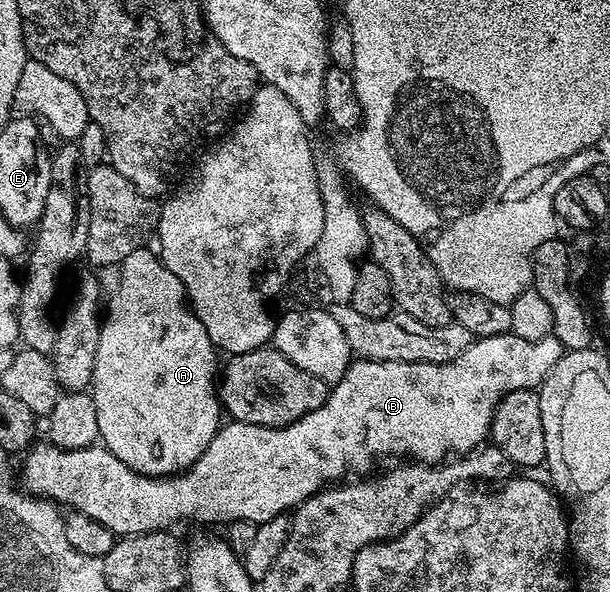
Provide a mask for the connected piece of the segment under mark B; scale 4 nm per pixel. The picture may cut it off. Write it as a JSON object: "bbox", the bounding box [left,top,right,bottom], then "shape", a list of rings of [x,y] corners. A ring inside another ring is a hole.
{"bbox":[21,332,564,538],"shape":[[[506,332],[493,338],[472,339],[469,350],[465,350],[465,354],[461,354],[461,358],[453,358],[453,362],[445,362],[444,364],[377,362],[376,360],[355,358],[352,359],[351,365],[347,367],[342,378],[337,383],[330,385],[325,402],[321,406],[317,406],[317,410],[305,414],[297,422],[286,424],[284,428],[266,428],[256,424],[246,424],[240,420],[224,423],[209,442],[209,446],[205,446],[205,454],[201,454],[201,458],[197,458],[197,462],[193,462],[193,466],[189,466],[183,472],[175,473],[174,476],[140,476],[138,472],[135,472],[129,466],[125,466],[125,462],[121,462],[121,458],[117,458],[108,448],[102,446],[58,448],[50,442],[36,442],[22,457],[22,460],[24,460],[21,484],[32,496],[46,498],[59,506],[68,504],[66,507],[70,511],[84,512],[89,514],[89,518],[97,518],[97,522],[101,522],[101,526],[109,526],[109,530],[119,538],[136,536],[142,532],[167,530],[172,527],[170,524],[175,524],[178,520],[196,520],[199,524],[220,524],[220,526],[231,524],[234,520],[253,522],[255,525],[264,524],[269,522],[269,518],[290,513],[298,508],[301,502],[305,502],[311,497],[313,493],[320,492],[322,488],[342,481],[352,474],[370,473],[374,469],[371,467],[375,464],[375,456],[399,456],[395,458],[406,458],[411,462],[422,462],[435,466],[456,454],[474,452],[488,439],[491,430],[491,419],[495,413],[495,408],[499,405],[500,398],[513,390],[521,390],[522,388],[538,389],[539,385],[543,383],[543,379],[553,370],[553,366],[557,366],[557,362],[563,356],[564,351],[561,342],[553,334],[541,338],[537,342],[525,342],[525,338],[517,338],[511,335],[510,332]]]}

